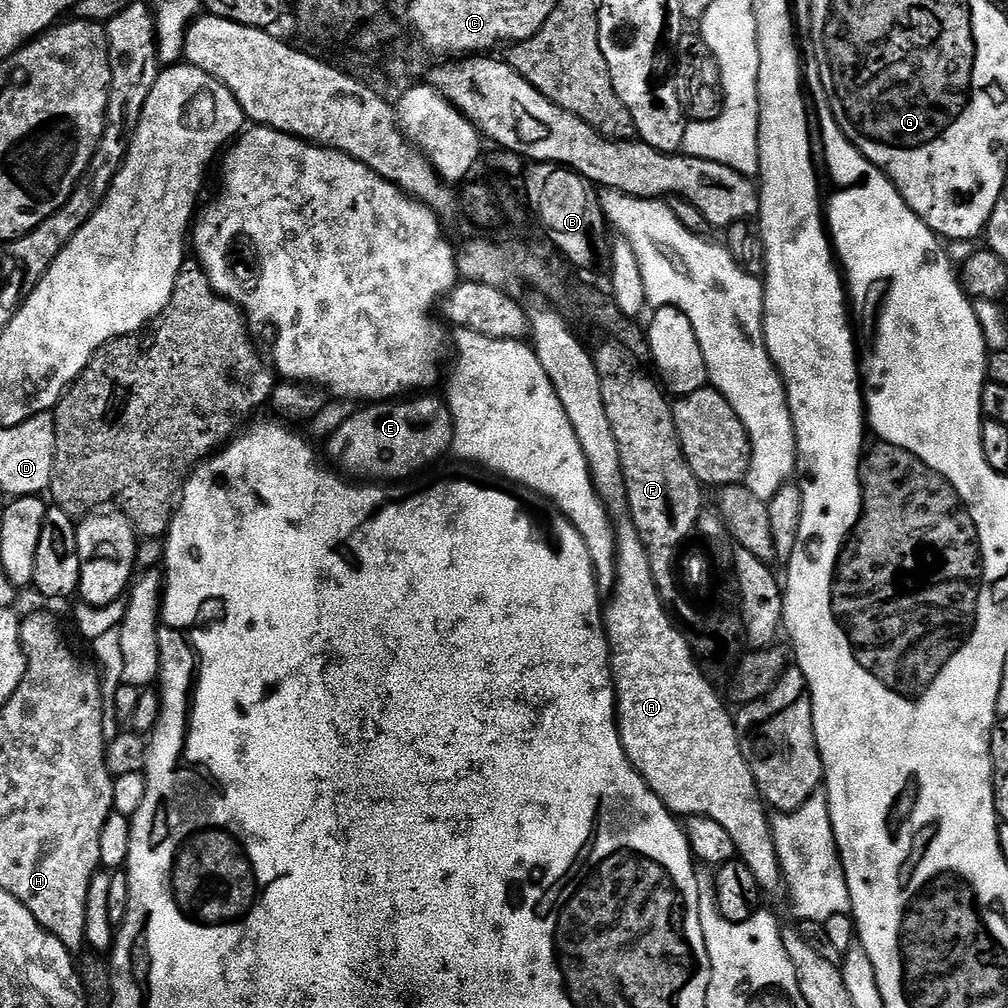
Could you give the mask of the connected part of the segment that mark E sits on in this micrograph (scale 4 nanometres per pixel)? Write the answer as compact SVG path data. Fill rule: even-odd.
M412 394L407 398L397 398L391 402L372 402L361 410L353 411L352 417L338 430L327 437L328 456L331 463L345 477L355 478L360 482L404 482L407 476L423 470L432 464L443 452L452 447L452 415L447 403L436 394Z

